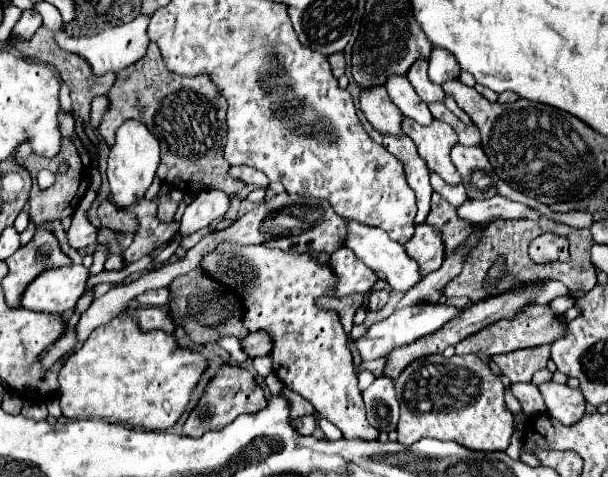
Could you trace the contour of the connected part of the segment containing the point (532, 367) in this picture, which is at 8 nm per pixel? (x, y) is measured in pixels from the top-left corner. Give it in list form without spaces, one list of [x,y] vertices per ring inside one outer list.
[[[551,345],[519,349],[505,355],[495,355],[493,363],[503,371],[511,383],[531,383],[533,375],[547,367],[551,359]]]

